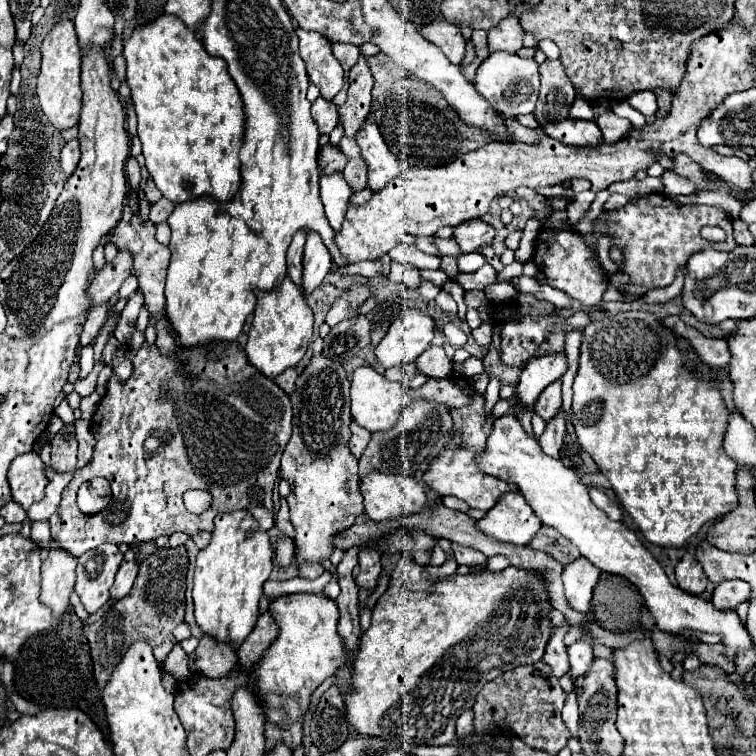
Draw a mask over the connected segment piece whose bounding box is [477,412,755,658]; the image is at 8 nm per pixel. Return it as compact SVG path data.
M505 414L499 420L495 420L493 432L487 440L487 448L483 454L477 456L477 464L491 476L501 478L505 482L511 482L519 488L519 492L525 496L527 504L533 506L535 514L541 518L543 524L555 528L559 534L563 534L567 540L571 540L579 552L599 570L607 574L617 574L627 578L631 584L635 584L645 598L657 628L661 632L681 632L681 630L699 630L699 632L713 632L721 634L725 642L727 656L737 656L737 652L753 650L755 644L745 630L745 626L739 622L737 612L721 612L715 610L711 600L699 598L693 594L683 592L681 588L673 586L669 578L665 576L661 564L653 558L653 554L637 540L635 532L629 530L623 522L613 522L601 512L589 498L587 486L579 480L579 476L563 466L561 460L555 460L547 456L539 442L529 436L515 414Z

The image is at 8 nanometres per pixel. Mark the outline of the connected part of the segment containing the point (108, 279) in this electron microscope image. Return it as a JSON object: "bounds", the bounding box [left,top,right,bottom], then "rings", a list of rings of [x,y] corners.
{"bounds":[87,250,133,306],"rings":[[[127,250],[119,252],[113,262],[107,262],[105,268],[97,272],[97,276],[93,278],[87,290],[91,298],[91,306],[107,302],[115,292],[119,292],[123,280],[131,274],[131,270],[133,270],[133,254]]]}

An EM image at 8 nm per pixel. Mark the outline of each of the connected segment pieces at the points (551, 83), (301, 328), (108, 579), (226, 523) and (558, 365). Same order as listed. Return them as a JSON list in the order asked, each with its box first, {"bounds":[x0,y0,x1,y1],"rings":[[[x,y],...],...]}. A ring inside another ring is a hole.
[{"bounds":[535,60,575,126],"rings":[[[545,60],[539,66],[541,72],[541,92],[535,108],[537,122],[541,126],[557,122],[569,116],[569,108],[575,100],[573,84],[567,78],[561,60]]]},{"bounds":[245,276,313,378],"rings":[[[287,276],[283,282],[265,292],[265,290],[255,290],[257,296],[257,306],[255,306],[255,318],[251,322],[251,330],[247,334],[247,344],[245,350],[249,356],[249,362],[261,370],[267,378],[275,378],[287,368],[293,368],[301,362],[309,340],[313,336],[313,312],[307,306],[303,292],[299,286],[295,286]]]},{"bounds":[75,542,123,614],"rings":[[[109,542],[79,556],[75,592],[89,614],[95,614],[109,600],[109,588],[121,560],[123,554]]]},{"bounds":[193,512,273,648],"rings":[[[223,512],[213,520],[215,528],[211,532],[211,542],[207,548],[199,550],[193,576],[193,602],[195,602],[195,620],[205,634],[217,638],[217,642],[231,642],[235,648],[241,646],[245,636],[253,630],[259,618],[259,598],[263,594],[263,582],[273,570],[273,546],[269,534],[259,528],[257,520],[249,512]]]},{"bounds":[517,354,567,408],"rings":[[[547,354],[535,356],[523,368],[519,384],[517,384],[517,400],[521,406],[533,408],[537,396],[551,384],[551,380],[559,380],[567,372],[567,356],[565,354]]]}]

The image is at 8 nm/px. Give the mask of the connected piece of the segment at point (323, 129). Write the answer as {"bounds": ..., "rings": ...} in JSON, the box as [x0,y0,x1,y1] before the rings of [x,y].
{"bounds":[311,98,339,134],"rings":[[[317,98],[311,106],[311,116],[319,128],[321,134],[331,134],[331,130],[337,126],[339,122],[339,114],[337,114],[337,106],[331,100],[325,98]]]}

